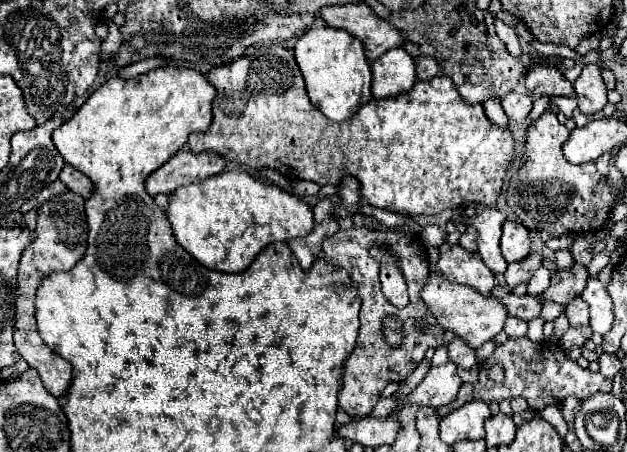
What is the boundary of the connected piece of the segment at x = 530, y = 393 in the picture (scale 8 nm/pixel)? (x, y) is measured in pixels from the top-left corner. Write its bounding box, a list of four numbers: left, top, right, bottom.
[437,337,611,417]

